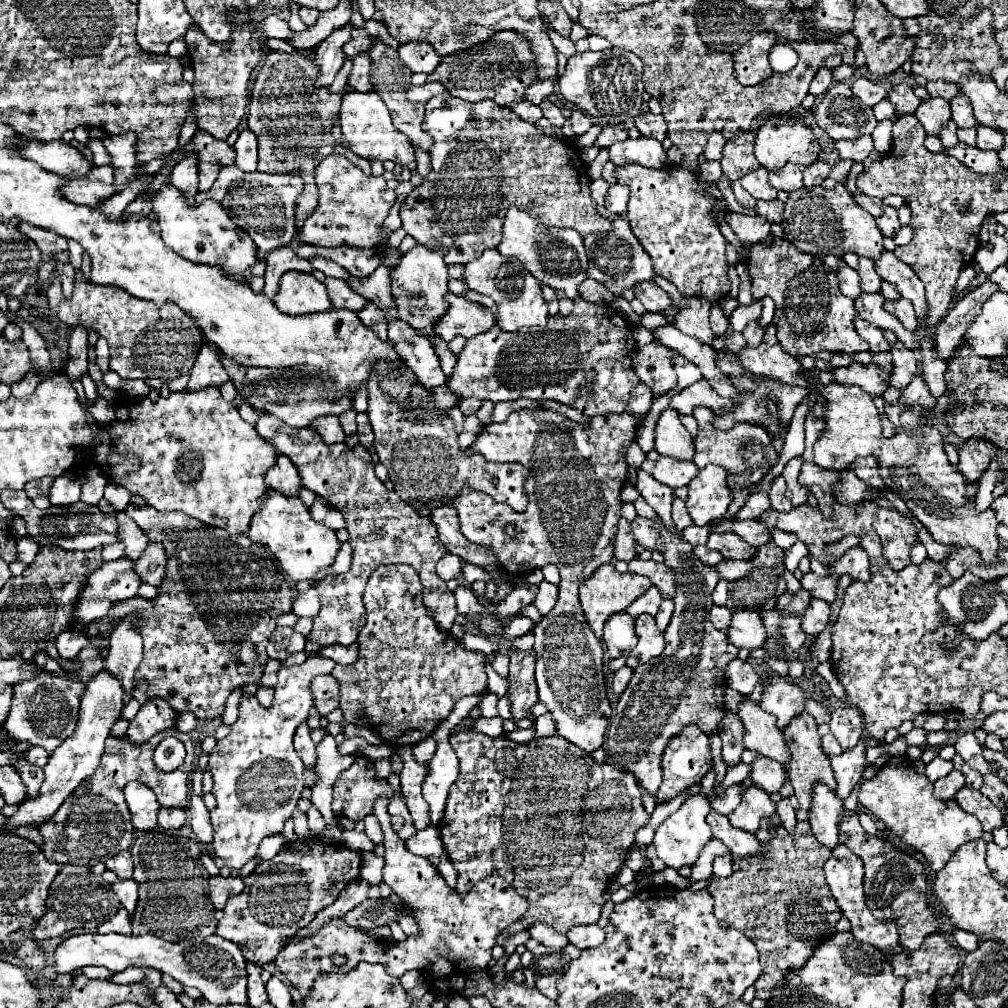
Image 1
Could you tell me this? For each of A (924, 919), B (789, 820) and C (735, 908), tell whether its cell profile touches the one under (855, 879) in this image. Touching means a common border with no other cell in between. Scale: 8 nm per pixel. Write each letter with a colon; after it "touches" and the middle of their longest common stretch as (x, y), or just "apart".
A: touches (865, 893)
B: apart
C: touches (828, 884)

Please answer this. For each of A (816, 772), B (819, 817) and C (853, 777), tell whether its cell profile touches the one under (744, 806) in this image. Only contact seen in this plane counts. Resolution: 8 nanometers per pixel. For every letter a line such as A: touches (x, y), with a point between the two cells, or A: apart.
A: apart
B: apart
C: apart

